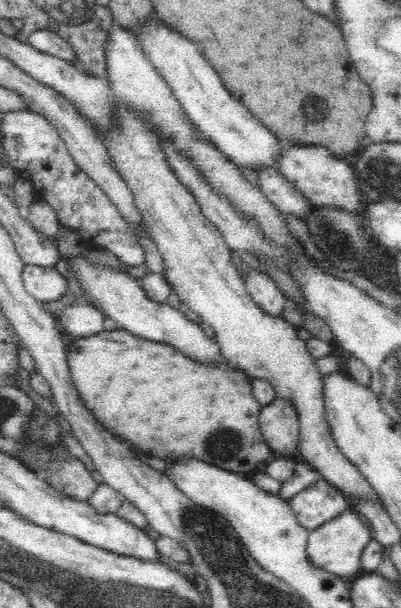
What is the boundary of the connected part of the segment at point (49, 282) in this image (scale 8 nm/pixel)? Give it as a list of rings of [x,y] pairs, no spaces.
[[[25,264],[21,280],[25,290],[43,303],[57,301],[67,292],[68,281],[55,268]]]

